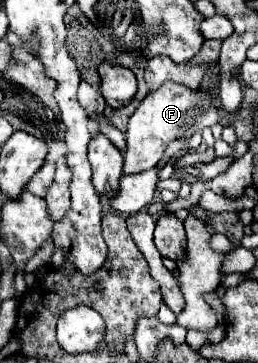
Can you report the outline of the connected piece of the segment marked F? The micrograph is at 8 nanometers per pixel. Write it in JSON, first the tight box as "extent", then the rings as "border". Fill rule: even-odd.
{"extent":[124,83,220,173],"border":[[[164,83],[156,91],[152,91],[134,115],[128,121],[126,131],[126,153],[124,153],[124,173],[142,173],[154,167],[166,149],[166,145],[174,139],[188,139],[194,131],[202,131],[204,127],[212,127],[220,121],[220,111],[216,109],[216,93],[214,91],[192,91],[178,83]]]}

